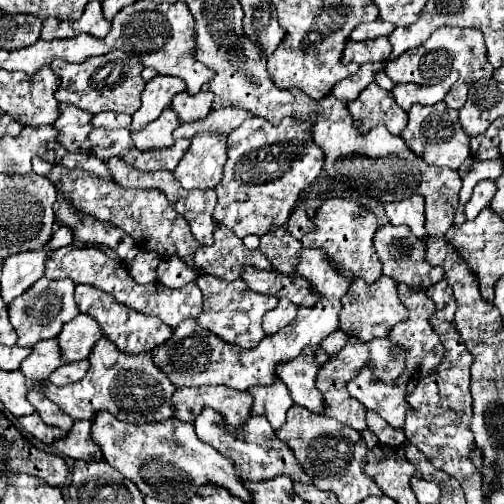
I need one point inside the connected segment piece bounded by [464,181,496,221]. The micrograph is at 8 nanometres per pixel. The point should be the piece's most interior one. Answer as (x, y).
(483, 192)

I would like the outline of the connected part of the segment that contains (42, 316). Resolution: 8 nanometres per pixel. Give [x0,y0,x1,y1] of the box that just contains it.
[8,277,80,347]

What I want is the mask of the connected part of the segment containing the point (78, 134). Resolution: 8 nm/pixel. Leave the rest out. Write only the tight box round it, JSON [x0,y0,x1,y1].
[54,103,92,151]

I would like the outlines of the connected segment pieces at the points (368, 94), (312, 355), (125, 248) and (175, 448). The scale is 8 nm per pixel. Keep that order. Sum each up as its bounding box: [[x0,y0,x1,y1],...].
[[348,83,408,135],[276,347,328,413],[56,197,138,261],[92,411,250,503]]

